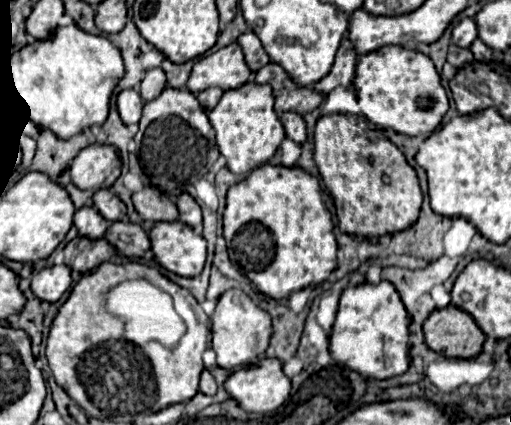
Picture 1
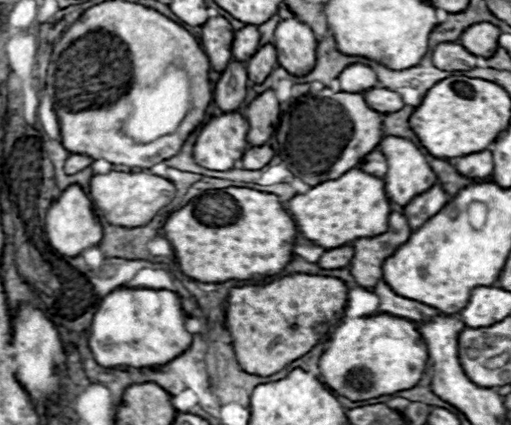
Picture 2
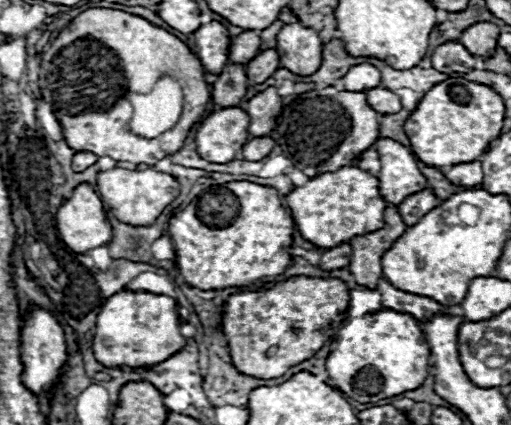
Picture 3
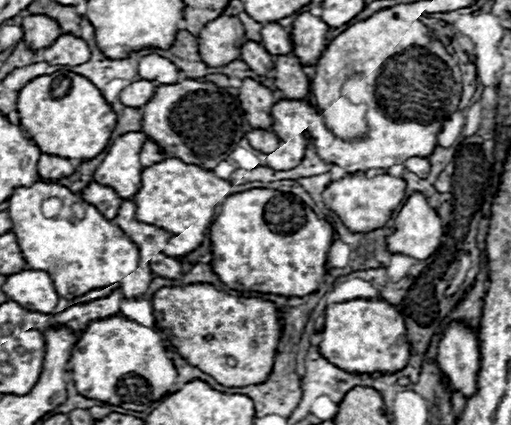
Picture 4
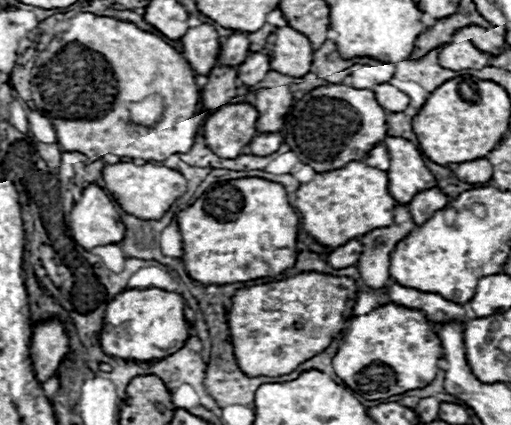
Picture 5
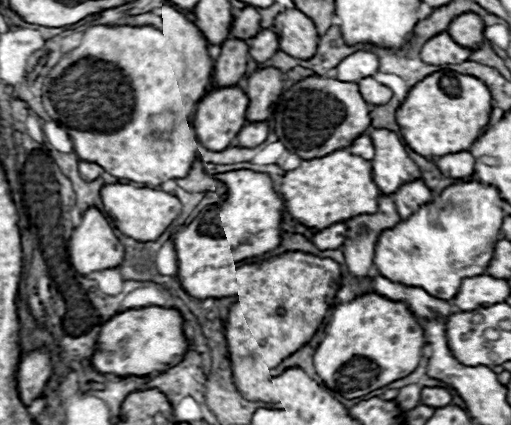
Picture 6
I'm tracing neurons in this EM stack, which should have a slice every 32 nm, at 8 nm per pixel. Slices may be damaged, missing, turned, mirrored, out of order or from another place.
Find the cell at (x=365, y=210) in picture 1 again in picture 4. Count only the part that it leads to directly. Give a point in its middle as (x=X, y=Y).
(x=206, y=328)

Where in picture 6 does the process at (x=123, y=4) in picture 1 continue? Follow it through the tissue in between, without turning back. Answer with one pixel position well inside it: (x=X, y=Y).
(x=442, y=50)

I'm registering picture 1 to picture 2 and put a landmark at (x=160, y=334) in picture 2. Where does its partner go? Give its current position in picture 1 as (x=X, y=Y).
(x=379, y=313)

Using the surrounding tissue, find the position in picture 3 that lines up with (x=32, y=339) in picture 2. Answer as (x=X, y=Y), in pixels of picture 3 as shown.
(x=39, y=338)

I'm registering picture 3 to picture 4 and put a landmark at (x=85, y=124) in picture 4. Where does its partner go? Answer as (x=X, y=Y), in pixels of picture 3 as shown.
(x=435, y=132)

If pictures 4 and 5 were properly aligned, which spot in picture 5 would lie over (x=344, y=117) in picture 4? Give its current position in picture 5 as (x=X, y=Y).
(x=147, y=113)

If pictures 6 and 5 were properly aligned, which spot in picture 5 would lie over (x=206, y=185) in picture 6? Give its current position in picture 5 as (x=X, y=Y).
(x=210, y=160)

